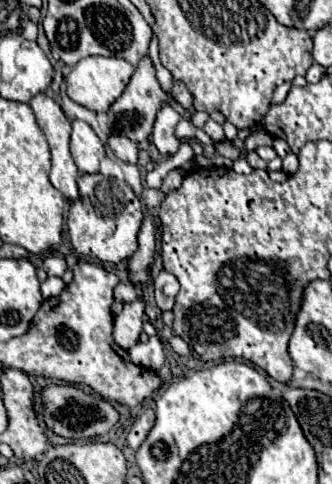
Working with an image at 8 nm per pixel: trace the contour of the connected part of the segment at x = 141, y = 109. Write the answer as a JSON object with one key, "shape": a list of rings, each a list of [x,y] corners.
{"shape":[[[143,56],[139,60],[139,64],[135,66],[135,72],[125,88],[125,92],[121,94],[119,100],[115,100],[115,104],[111,104],[107,116],[109,116],[109,124],[111,124],[111,130],[117,132],[117,134],[127,134],[129,138],[133,138],[135,142],[143,142],[149,138],[151,130],[153,130],[153,122],[155,122],[155,116],[157,112],[169,104],[175,110],[186,110],[175,100],[168,97],[165,94],[165,90],[161,88],[159,80],[157,80],[157,70],[153,66],[153,60],[151,56]]]}

